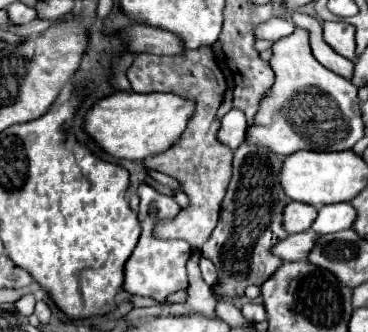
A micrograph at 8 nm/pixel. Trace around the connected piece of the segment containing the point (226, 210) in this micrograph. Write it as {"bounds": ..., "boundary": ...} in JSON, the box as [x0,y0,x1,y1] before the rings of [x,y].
{"bounds":[201,142,291,298],"boundary":[[[247,142],[235,150],[233,174],[221,204],[219,222],[213,230],[213,236],[209,236],[209,242],[205,242],[201,248],[201,254],[219,268],[221,284],[213,288],[219,298],[243,296],[247,286],[261,286],[283,264],[281,258],[271,252],[271,248],[281,242],[281,238],[289,236],[281,226],[281,208],[291,202],[279,184],[281,162],[283,156],[269,154],[267,150],[249,146]]]}

